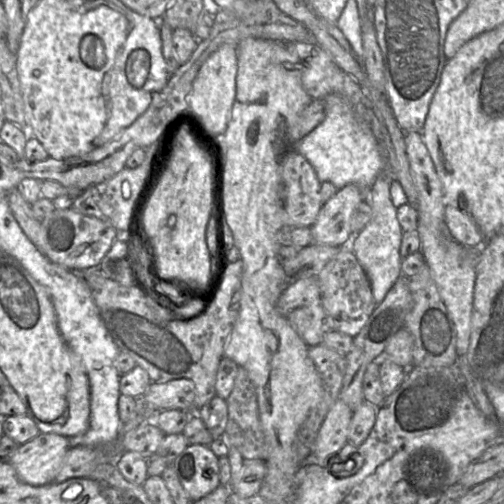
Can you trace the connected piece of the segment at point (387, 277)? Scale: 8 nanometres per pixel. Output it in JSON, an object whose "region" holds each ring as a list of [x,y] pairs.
{"region":[[[386,168],[375,180],[369,191],[369,205],[372,217],[369,223],[358,234],[353,236],[349,246],[364,269],[372,289],[376,304],[381,303],[396,280],[402,275],[400,246],[403,230],[397,219],[397,208],[390,195],[392,176]]]}

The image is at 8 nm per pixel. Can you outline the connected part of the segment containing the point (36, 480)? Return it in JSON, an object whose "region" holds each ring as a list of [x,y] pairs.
{"region":[[[39,433],[9,456],[19,479],[32,486],[54,482],[65,455],[70,449],[69,439],[56,433]]]}

